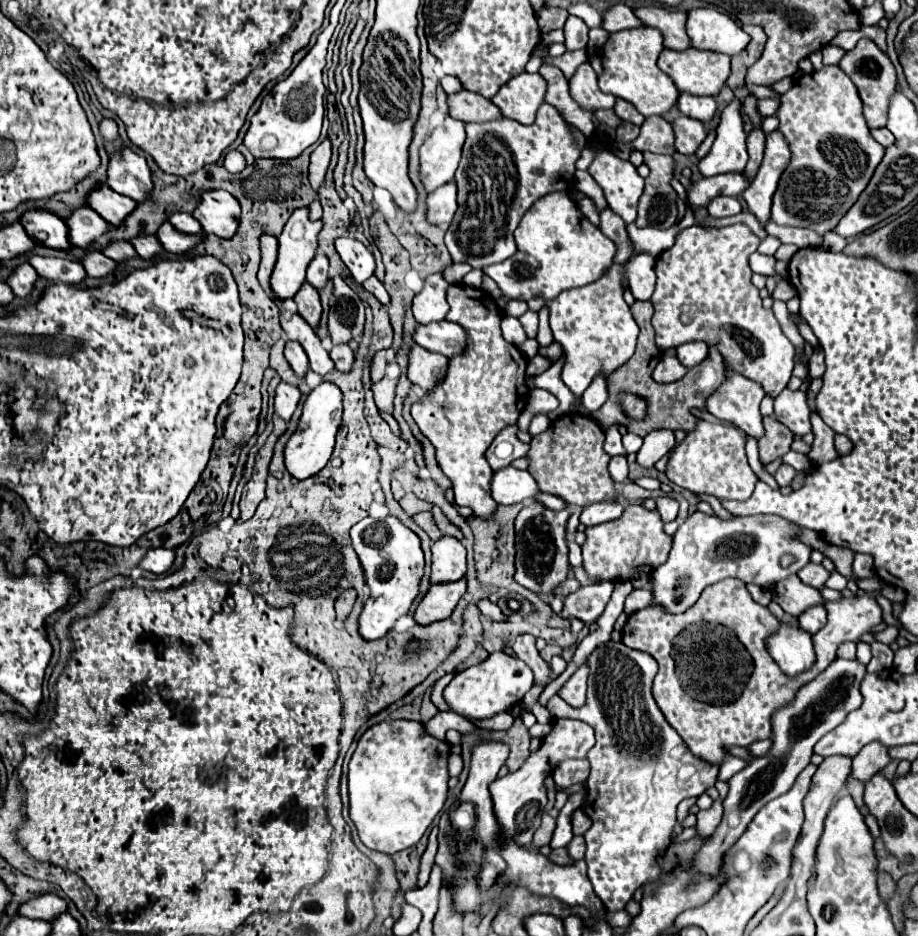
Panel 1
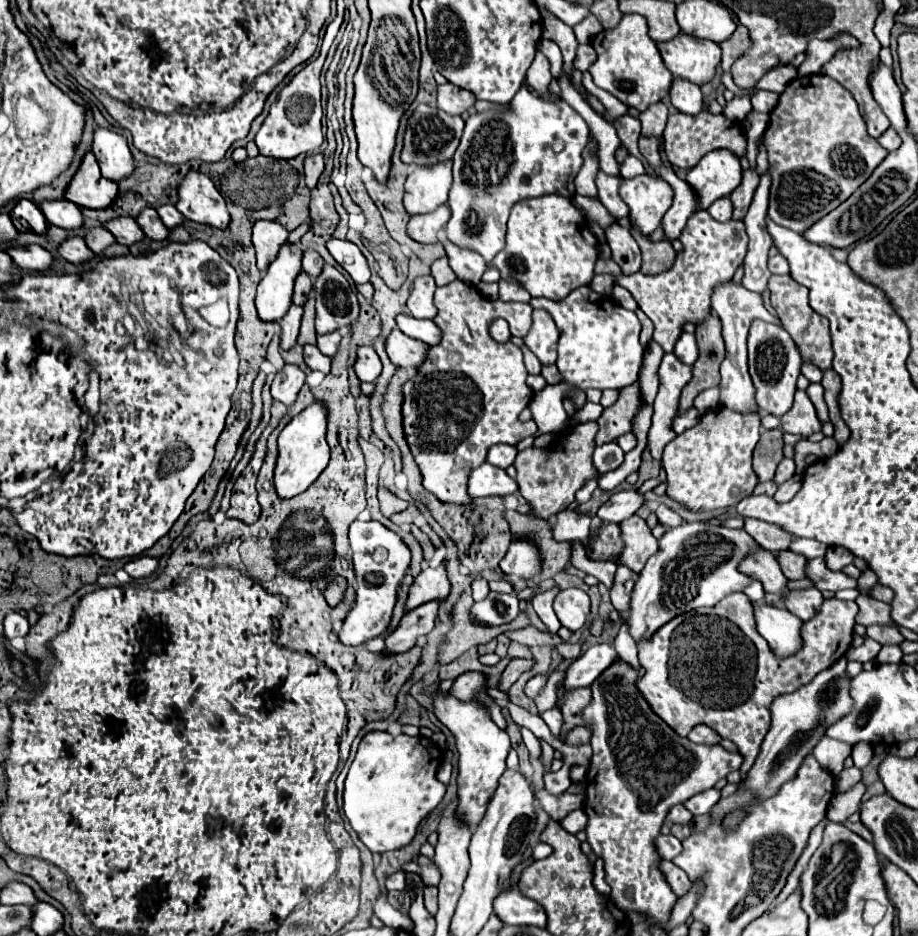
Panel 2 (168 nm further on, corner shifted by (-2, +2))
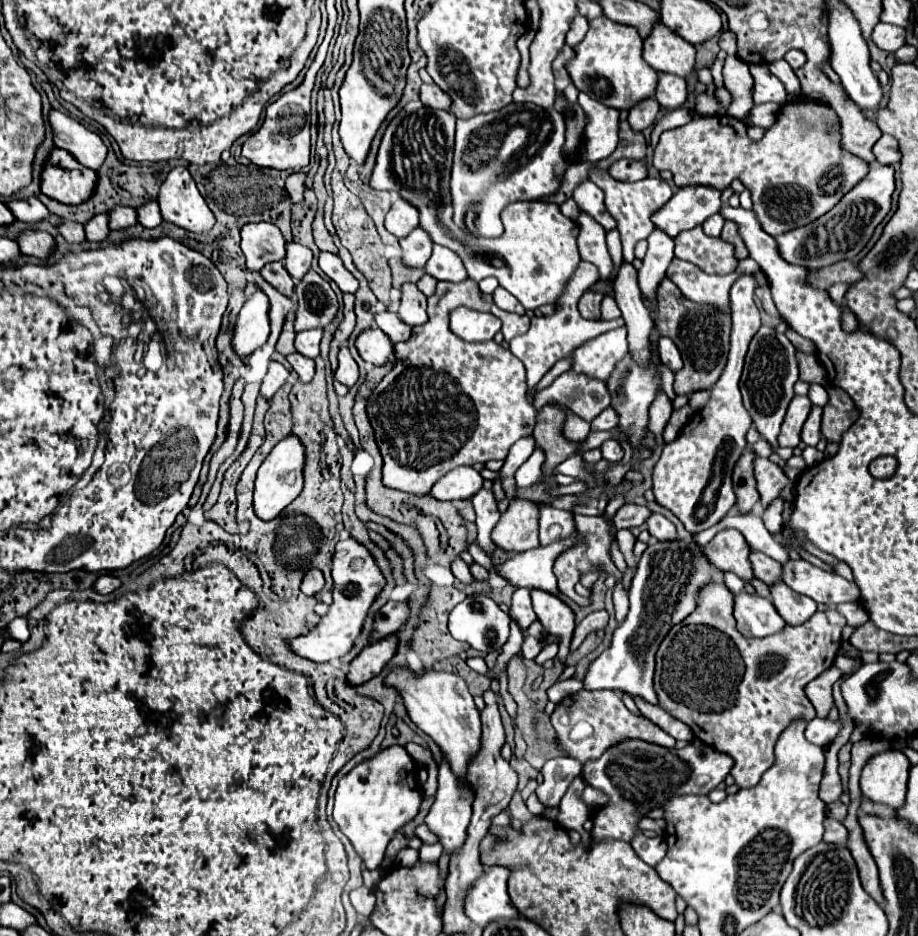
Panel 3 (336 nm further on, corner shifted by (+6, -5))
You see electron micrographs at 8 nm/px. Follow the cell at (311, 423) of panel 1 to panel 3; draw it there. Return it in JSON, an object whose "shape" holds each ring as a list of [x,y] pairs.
{"shape":[[[288,435],[284,441],[280,441],[274,451],[264,459],[264,463],[258,469],[256,487],[254,487],[254,513],[262,521],[272,521],[284,507],[288,507],[302,491],[304,475],[302,475],[302,463],[304,463],[304,445]]]}

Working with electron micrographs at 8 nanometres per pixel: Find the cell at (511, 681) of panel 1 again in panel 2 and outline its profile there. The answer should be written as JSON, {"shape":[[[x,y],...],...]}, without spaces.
{"shape":[[[468,670],[464,674],[460,674],[450,688],[450,694],[454,698],[458,698],[460,702],[478,702],[482,706],[490,706],[492,702],[496,702],[486,688],[486,676],[482,672],[474,672]]]}

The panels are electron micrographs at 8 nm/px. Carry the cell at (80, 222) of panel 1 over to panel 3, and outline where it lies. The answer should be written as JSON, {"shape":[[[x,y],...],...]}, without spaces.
{"shape":[[[36,197],[6,201],[6,207],[12,211],[12,215],[18,221],[24,221],[24,223],[38,223],[42,219],[48,219],[48,215],[50,215],[46,205],[42,205],[40,199],[36,199]]]}

